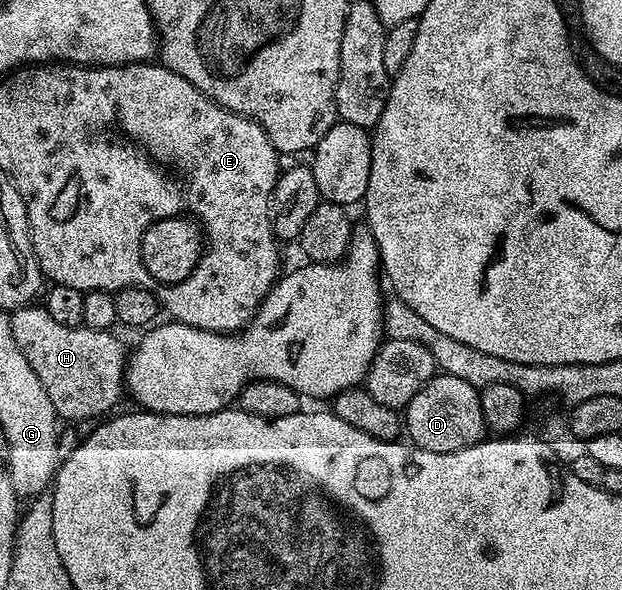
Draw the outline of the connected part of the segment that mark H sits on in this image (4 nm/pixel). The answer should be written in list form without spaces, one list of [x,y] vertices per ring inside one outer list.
[[[44,323],[36,333],[38,337],[17,337],[16,347],[20,347],[20,351],[28,355],[28,361],[32,361],[32,371],[36,371],[36,379],[44,383],[44,391],[48,391],[48,399],[52,399],[52,407],[59,418],[63,422],[86,421],[89,417],[101,418],[109,414],[109,409],[124,397],[128,349],[122,346],[121,339],[113,337],[115,334],[105,329],[73,329],[60,323]]]

